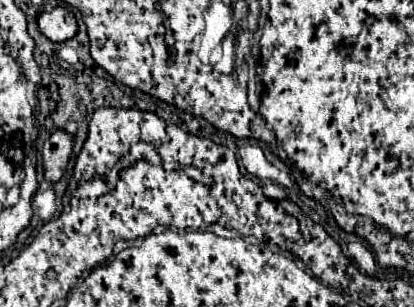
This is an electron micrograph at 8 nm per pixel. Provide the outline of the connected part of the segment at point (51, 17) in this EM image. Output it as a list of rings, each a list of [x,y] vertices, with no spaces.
[[[53,7],[51,11],[43,11],[37,23],[39,23],[39,31],[55,43],[63,43],[77,33],[75,15],[67,7]]]

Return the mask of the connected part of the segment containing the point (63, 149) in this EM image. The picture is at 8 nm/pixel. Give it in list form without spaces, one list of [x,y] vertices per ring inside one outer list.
[[[63,129],[55,131],[49,137],[47,145],[43,147],[43,171],[49,183],[57,183],[63,177],[63,171],[67,169],[69,163],[71,147],[73,147],[73,135],[69,135]]]

